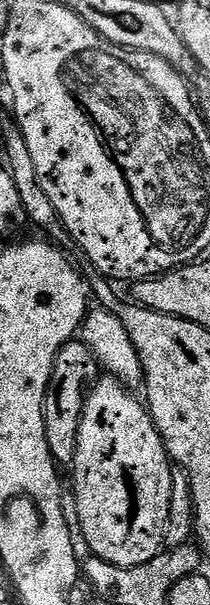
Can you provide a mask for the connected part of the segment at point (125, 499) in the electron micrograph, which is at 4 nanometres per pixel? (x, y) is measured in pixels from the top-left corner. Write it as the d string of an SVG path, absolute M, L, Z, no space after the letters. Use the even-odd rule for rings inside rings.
M114 376L97 379L84 400L84 413L78 430L78 450L70 465L70 489L77 496L82 533L89 543L91 555L119 568L142 566L165 547L164 531L172 501L173 463L164 449L162 438L152 421L145 401L131 396L129 389Z

